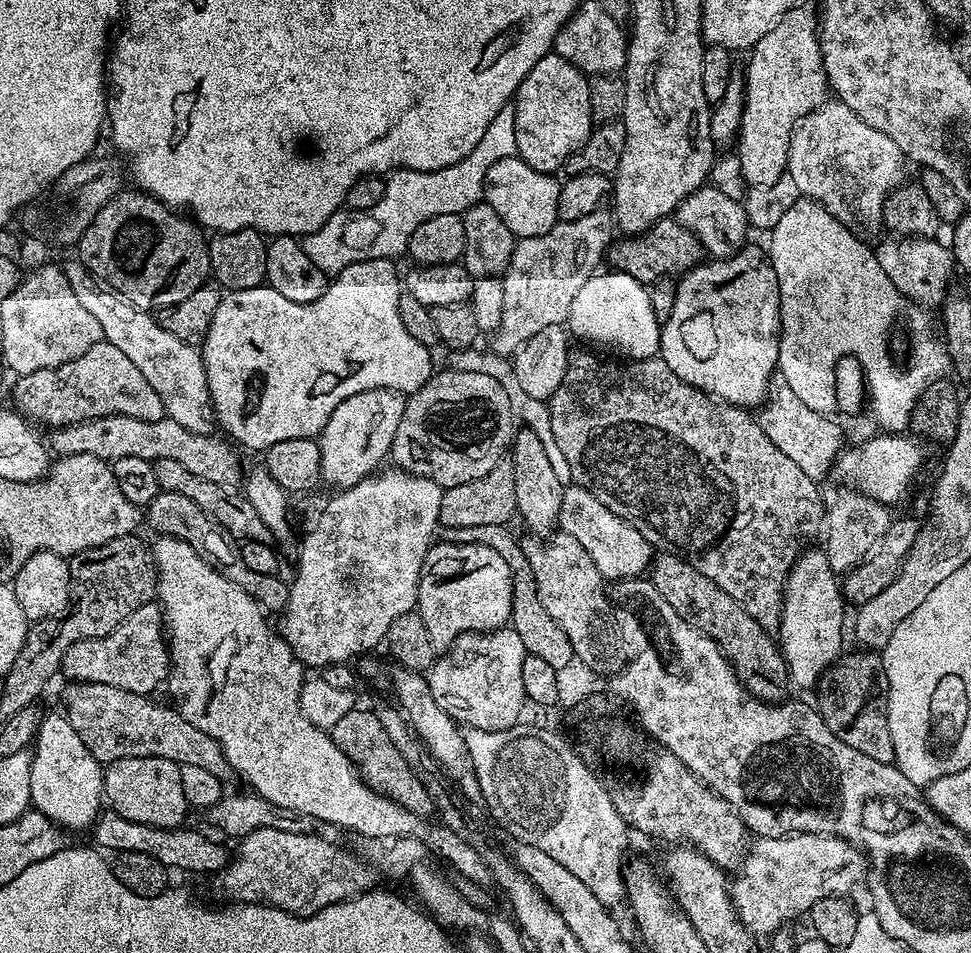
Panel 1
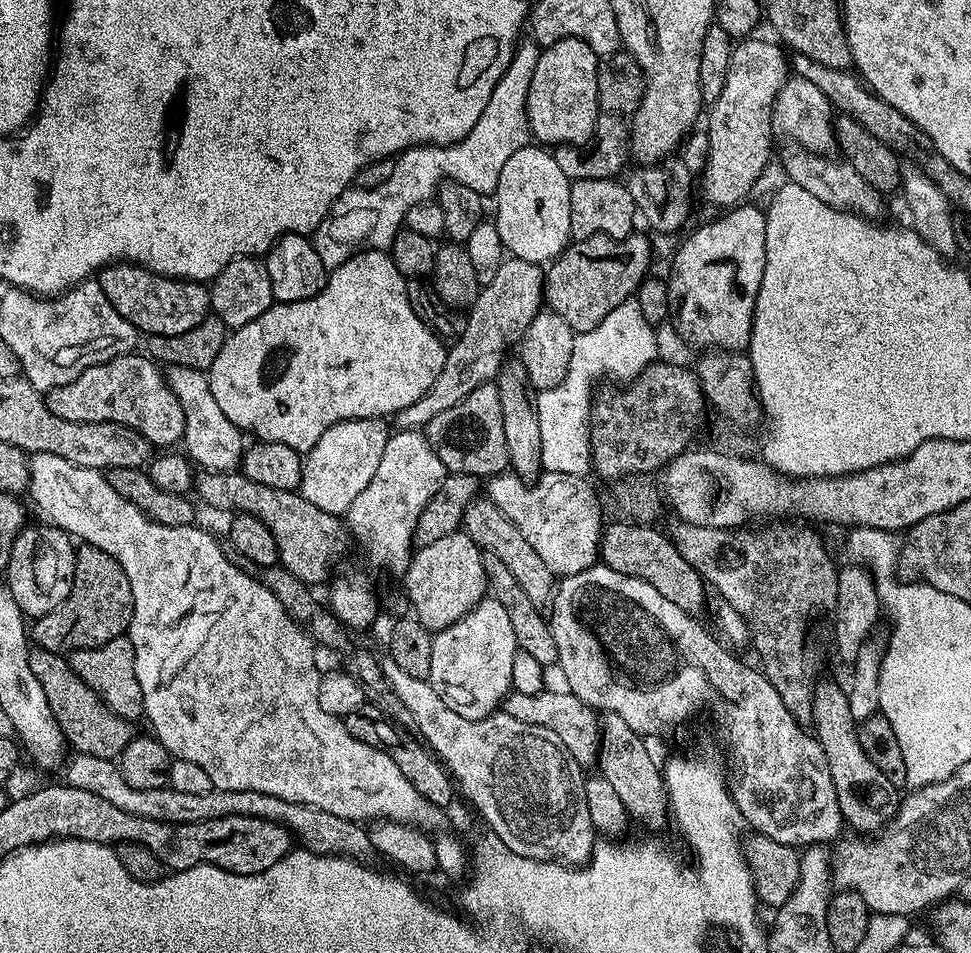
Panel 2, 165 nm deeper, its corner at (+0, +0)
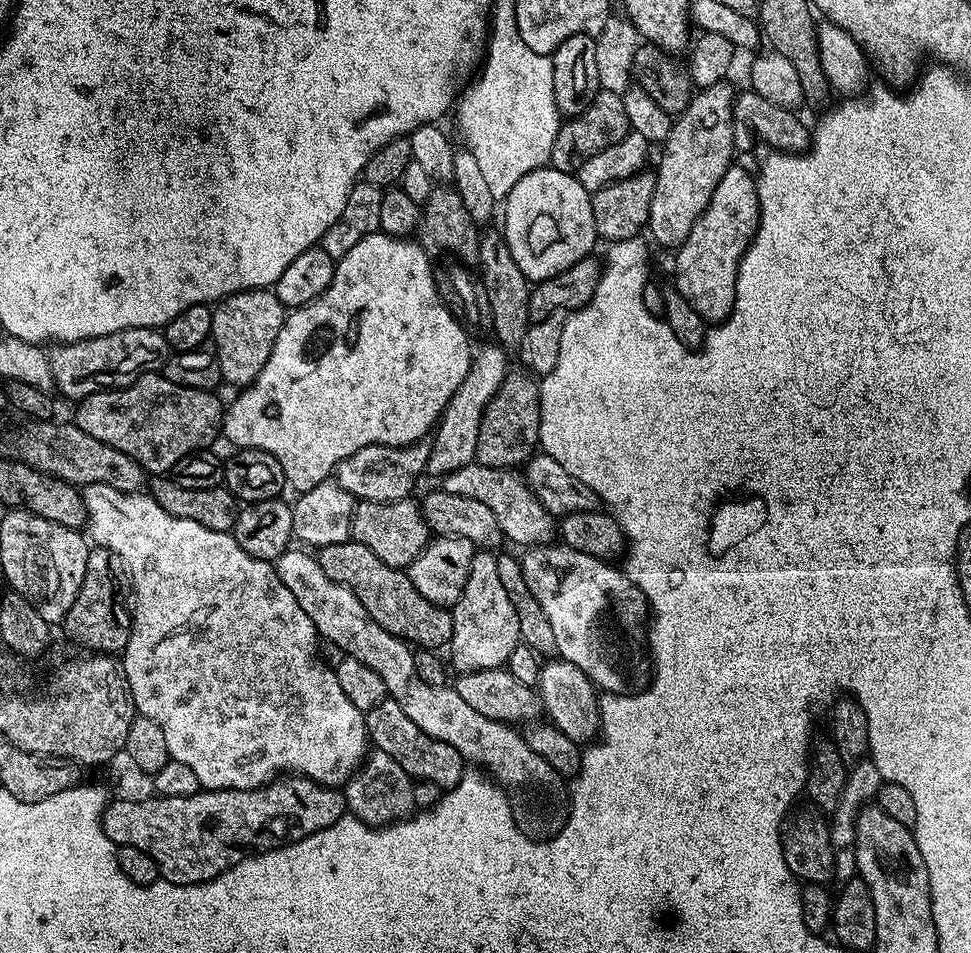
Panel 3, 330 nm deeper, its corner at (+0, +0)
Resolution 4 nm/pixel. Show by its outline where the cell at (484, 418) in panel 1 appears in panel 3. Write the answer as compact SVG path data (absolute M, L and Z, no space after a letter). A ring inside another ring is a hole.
M509 375L484 405L476 430L475 463L495 468L516 468L533 455L540 438L540 389L531 375L523 375Z

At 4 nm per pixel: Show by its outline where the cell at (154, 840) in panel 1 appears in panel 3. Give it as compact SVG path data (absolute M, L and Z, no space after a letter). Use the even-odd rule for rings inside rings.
M305 779L296 782L300 784L280 783L284 782L273 782L263 788L247 788L246 790L238 790L237 788L201 790L186 798L156 796L153 799L143 800L142 802L126 802L125 800L116 798L113 799L113 804L111 802L104 804L102 815L100 816L100 828L106 834L106 838L110 838L110 842L114 845L138 846L138 850L146 850L146 854L150 854L150 858L154 858L154 862L160 868L161 877L169 880L171 884L200 884L205 878L218 876L221 872L225 872L227 868L231 868L233 864L239 864L241 860L247 860L250 854L268 852L271 848L280 848L283 844L298 842L318 830L326 830L326 826L334 826L334 822L338 822L346 815L343 791L337 790L336 788L326 788L323 785L315 784Z

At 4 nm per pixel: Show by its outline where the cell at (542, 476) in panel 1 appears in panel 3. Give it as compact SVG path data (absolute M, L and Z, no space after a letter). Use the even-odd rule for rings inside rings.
M485 235L480 242L480 263L478 272L484 275L482 280L482 291L488 305L488 315L490 317L490 332L494 335L495 343L504 350L519 350L522 342L526 338L528 321L528 295L530 291L530 281L518 270L518 262L510 254L510 250L503 235Z

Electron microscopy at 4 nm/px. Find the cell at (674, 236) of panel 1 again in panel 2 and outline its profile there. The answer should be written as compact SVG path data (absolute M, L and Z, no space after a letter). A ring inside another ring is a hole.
M639 232L620 240L609 235L591 235L590 238L575 240L545 271L545 305L566 319L577 335L594 330L611 310L635 295L651 269L652 260L651 239Z

